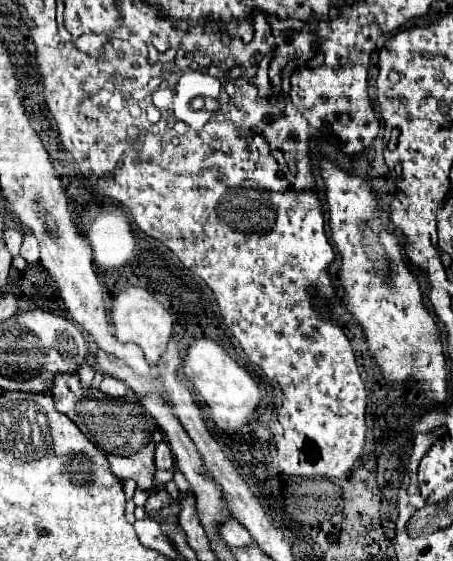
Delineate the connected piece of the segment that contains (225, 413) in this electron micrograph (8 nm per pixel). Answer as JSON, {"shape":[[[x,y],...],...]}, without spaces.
{"shape":[[[202,337],[196,339],[184,357],[184,373],[192,381],[194,391],[208,405],[214,423],[224,431],[236,431],[252,419],[252,413],[260,407],[262,393],[258,383],[242,369],[218,343]]]}

